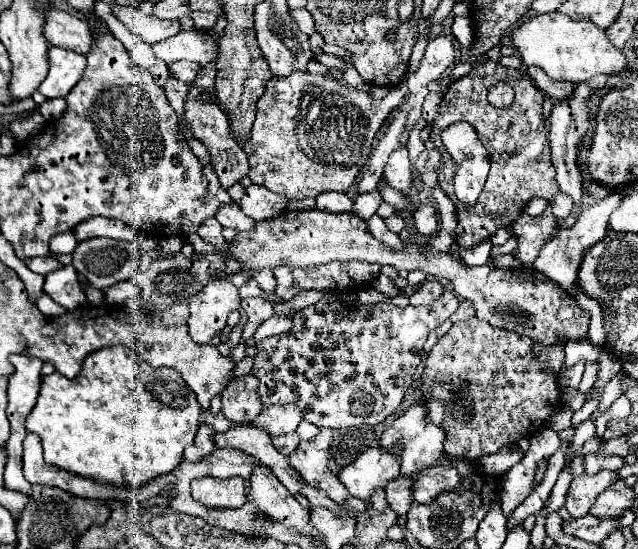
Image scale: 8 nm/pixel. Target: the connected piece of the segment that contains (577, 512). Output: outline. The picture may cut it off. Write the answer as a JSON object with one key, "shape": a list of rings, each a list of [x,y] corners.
{"shape":[[[599,471],[593,477],[579,475],[571,481],[569,493],[567,493],[567,511],[573,519],[579,519],[589,513],[591,505],[595,503],[597,495],[603,493],[603,489],[611,487],[615,481],[619,481],[619,473],[615,471]]]}

